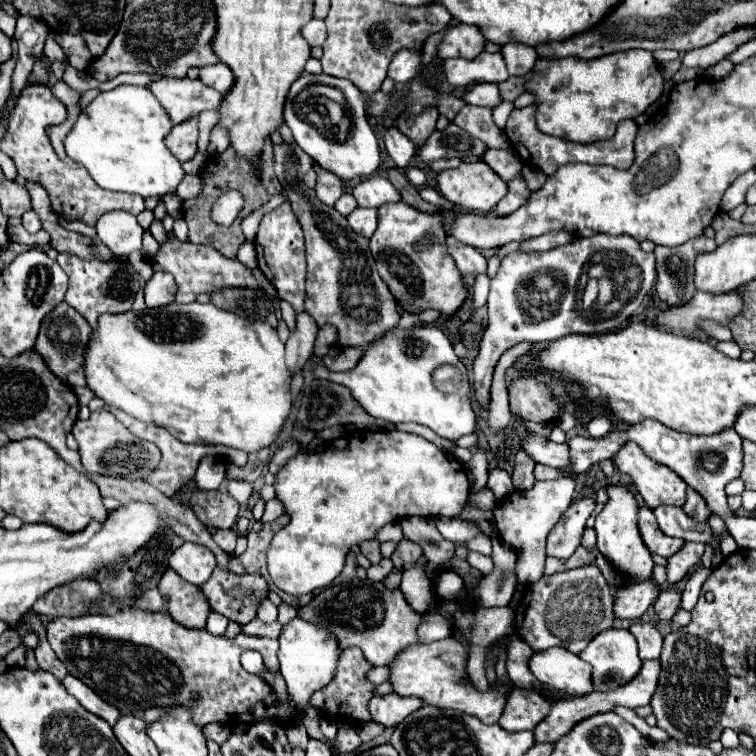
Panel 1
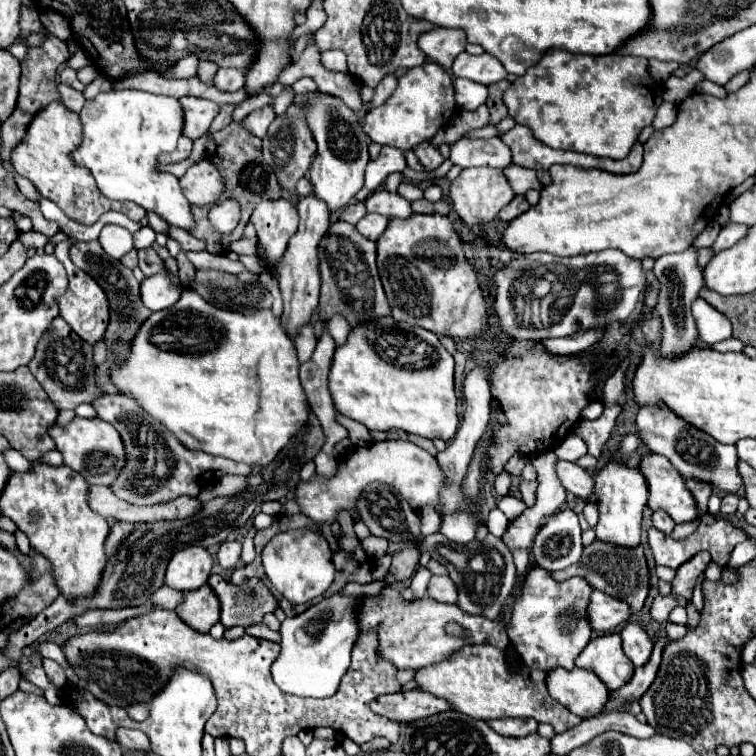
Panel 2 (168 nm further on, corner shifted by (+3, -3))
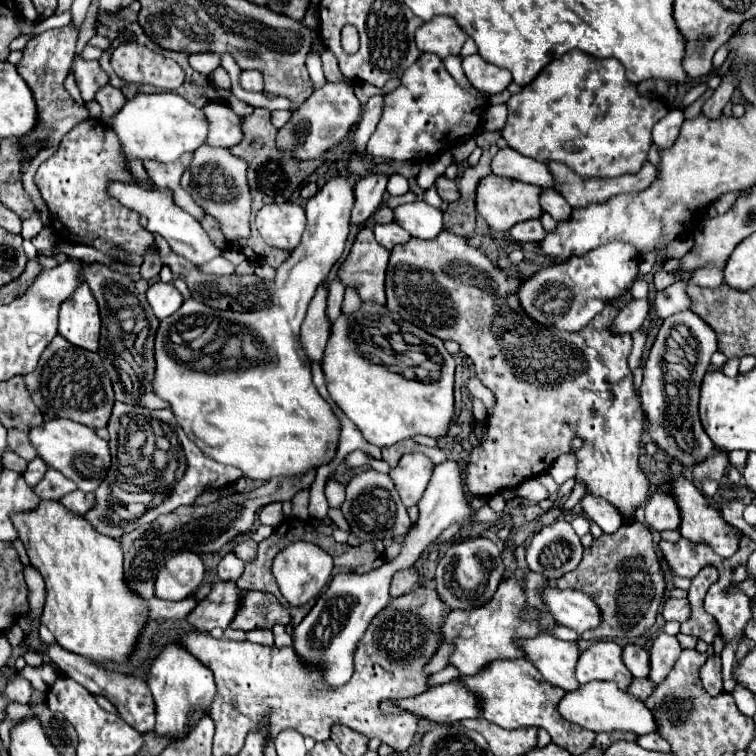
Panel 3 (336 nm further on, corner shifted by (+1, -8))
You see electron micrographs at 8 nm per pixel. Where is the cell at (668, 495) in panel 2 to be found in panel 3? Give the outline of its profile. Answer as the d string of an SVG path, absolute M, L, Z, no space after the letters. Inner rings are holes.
M677 478L673 482L673 496L681 508L681 534L691 540L691 542L703 542L709 544L721 558L729 558L733 556L733 552L737 552L739 548L739 540L743 536L743 532L739 532L737 528L725 524L725 520L721 518L719 510L715 508L713 502L709 502L703 492L699 492L689 480L685 478Z

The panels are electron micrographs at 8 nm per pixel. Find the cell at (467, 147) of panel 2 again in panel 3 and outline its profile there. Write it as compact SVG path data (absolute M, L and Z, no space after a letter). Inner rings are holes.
M501 148L491 162L491 171L497 176L507 176L519 182L535 184L541 188L555 190L555 178L549 172L547 164L525 158L523 154L515 152L513 148Z

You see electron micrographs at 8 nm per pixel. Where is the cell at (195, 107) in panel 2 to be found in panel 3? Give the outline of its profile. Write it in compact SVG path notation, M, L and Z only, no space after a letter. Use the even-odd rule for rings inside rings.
M209 102L203 112L209 120L209 146L233 148L237 142L241 142L241 118L227 104Z

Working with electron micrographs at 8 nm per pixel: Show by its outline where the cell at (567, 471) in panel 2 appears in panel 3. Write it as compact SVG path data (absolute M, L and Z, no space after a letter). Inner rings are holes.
M585 494L585 496L581 498L581 506L583 506L583 512L589 516L589 520L593 520L595 524L599 524L599 528L601 528L605 534L617 532L619 526L623 524L621 512L617 512L617 508L611 506L611 504L609 504L607 500L603 500L603 498Z

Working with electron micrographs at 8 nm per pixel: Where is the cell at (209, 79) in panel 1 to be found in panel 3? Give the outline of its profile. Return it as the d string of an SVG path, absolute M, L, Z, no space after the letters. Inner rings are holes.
M245 70L241 74L241 86L249 92L265 92L263 84L265 84L265 80L259 70Z

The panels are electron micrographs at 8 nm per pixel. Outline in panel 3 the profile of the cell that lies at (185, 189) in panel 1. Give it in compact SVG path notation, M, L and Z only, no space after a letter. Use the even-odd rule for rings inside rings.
M199 146L193 154L191 166L185 170L181 178L181 186L191 194L195 204L199 204L209 216L213 216L225 238L235 244L239 238L251 236L251 208L253 198L247 184L247 164L245 160L233 156L225 148L213 148L213 146Z

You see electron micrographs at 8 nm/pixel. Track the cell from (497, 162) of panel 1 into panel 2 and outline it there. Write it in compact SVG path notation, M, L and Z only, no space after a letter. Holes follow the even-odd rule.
M513 163L511 167L505 167L505 169L503 169L503 175L507 175L507 181L511 183L511 189L513 189L515 193L525 195L525 191L531 189L531 187L533 187L533 189L543 189L543 185L539 183L535 171L523 169L523 167L515 165L515 163Z

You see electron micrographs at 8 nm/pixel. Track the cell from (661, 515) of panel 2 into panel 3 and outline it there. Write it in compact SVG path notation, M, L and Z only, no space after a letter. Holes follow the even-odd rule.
M657 490L653 496L645 502L645 522L651 530L663 532L663 530L679 530L681 526L681 512L671 492Z

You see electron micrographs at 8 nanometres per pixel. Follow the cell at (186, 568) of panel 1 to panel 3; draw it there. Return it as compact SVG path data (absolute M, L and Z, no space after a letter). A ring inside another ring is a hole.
M181 552L157 572L155 596L161 600L183 600L203 584L205 566L195 552Z

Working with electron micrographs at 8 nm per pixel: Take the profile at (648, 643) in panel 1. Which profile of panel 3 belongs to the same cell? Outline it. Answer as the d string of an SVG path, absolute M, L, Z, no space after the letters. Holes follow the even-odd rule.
M637 644L623 648L623 662L635 678L647 678L649 674L649 652Z

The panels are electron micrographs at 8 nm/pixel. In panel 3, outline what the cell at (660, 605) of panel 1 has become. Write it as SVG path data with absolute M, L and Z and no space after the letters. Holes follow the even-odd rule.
M669 598L663 606L663 618L665 620L677 620L677 622L685 622L689 618L689 600L687 598Z

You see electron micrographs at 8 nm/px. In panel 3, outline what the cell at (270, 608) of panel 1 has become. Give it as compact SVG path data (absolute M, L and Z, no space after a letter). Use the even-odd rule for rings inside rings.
M275 626L273 628L273 634L275 634L275 646L293 646L293 640L291 640L291 636L285 632L285 626Z

